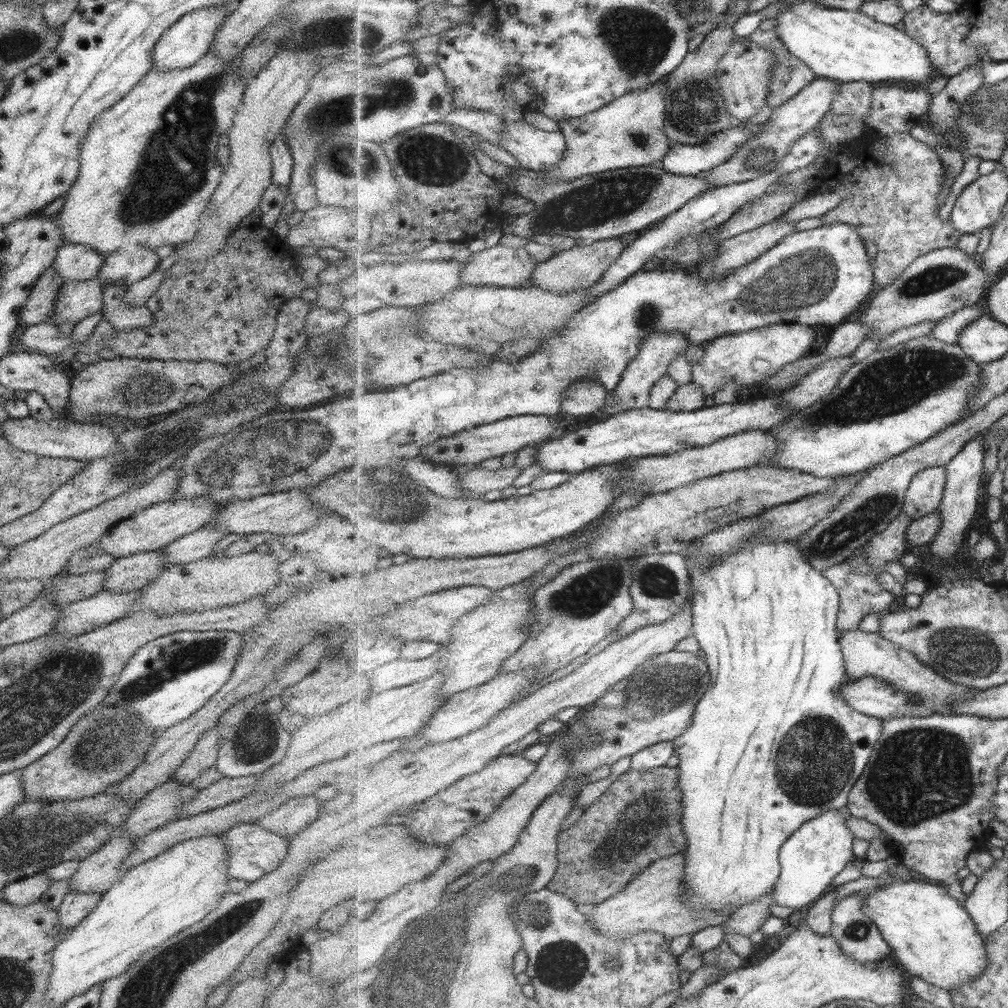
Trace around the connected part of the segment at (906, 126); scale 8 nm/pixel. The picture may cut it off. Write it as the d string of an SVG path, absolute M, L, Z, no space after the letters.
M879 87L873 98L872 114L863 122L867 131L883 136L912 132L931 108L934 95L925 89Z

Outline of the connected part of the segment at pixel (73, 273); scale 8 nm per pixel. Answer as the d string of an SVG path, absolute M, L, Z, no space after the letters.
M62 244L54 259L56 272L70 280L90 280L98 276L106 258L86 244Z

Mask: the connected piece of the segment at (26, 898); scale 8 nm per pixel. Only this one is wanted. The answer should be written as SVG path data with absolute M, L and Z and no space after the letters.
M38 873L32 877L16 880L2 889L3 901L12 906L28 906L38 902L46 890L53 884L44 874Z

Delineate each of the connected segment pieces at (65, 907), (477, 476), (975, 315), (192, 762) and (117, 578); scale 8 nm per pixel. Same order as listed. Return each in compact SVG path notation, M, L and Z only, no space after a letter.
M70 891L64 896L62 904L58 907L58 918L62 928L72 928L86 916L90 915L92 909L96 908L98 901L102 899L100 893L78 893Z
M515 466L502 467L495 472L494 470L478 468L470 470L461 477L461 486L471 498L482 498L484 494L488 494L492 490L504 490L504 488L512 486L522 471Z
M977 305L960 309L958 312L954 313L954 315L950 315L939 321L936 328L934 328L929 335L929 338L956 345L959 343L964 329L976 323L976 320L982 318L984 314L990 315L990 309L986 310L986 308Z
M218 723L205 732L204 737L196 743L188 757L180 763L180 767L174 771L171 781L176 784L190 784L196 780L200 774L215 765L219 753L220 743L218 743Z
M161 551L140 552L117 557L106 569L106 590L132 592L140 590L168 565Z

